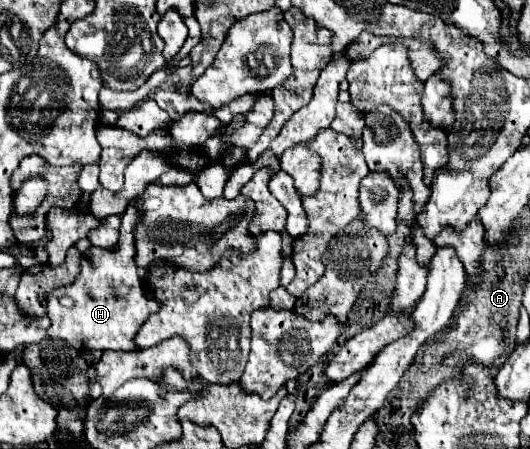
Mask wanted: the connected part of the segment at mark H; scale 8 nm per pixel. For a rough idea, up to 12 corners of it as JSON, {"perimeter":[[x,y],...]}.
{"perimeter":[[133,201],[113,251],[89,247],[47,297],[49,337],[133,351],[161,309],[135,267]]}

